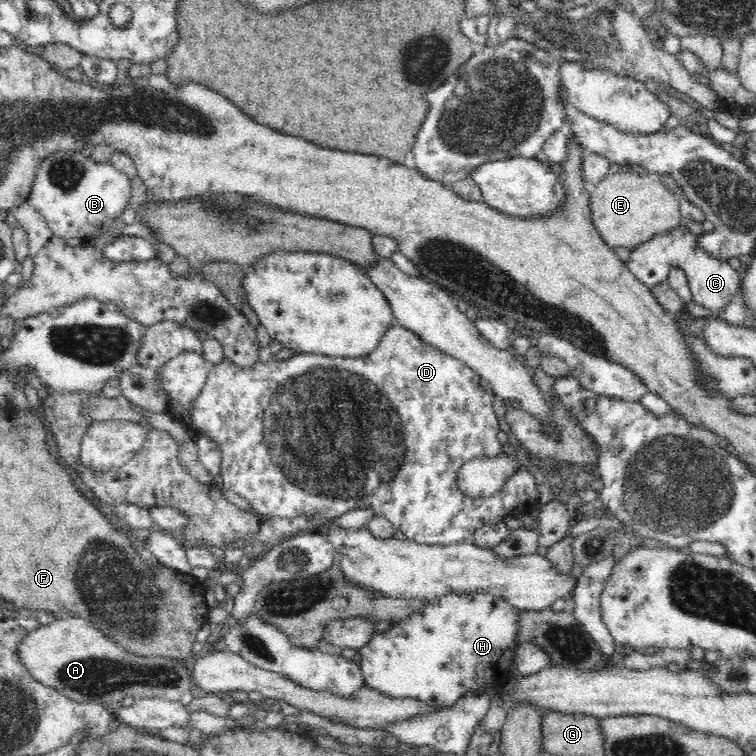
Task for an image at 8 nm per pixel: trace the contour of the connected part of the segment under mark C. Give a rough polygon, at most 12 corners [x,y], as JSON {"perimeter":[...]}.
{"perimeter":[[684,225],[631,250],[626,266],[650,288],[672,266],[688,277],[693,304],[719,314],[740,270],[699,248]]}

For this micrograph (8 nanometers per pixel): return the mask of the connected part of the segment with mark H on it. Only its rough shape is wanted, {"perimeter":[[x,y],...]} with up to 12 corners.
{"perimeter":[[448,594],[358,651],[365,683],[450,708],[512,678],[520,610]]}

